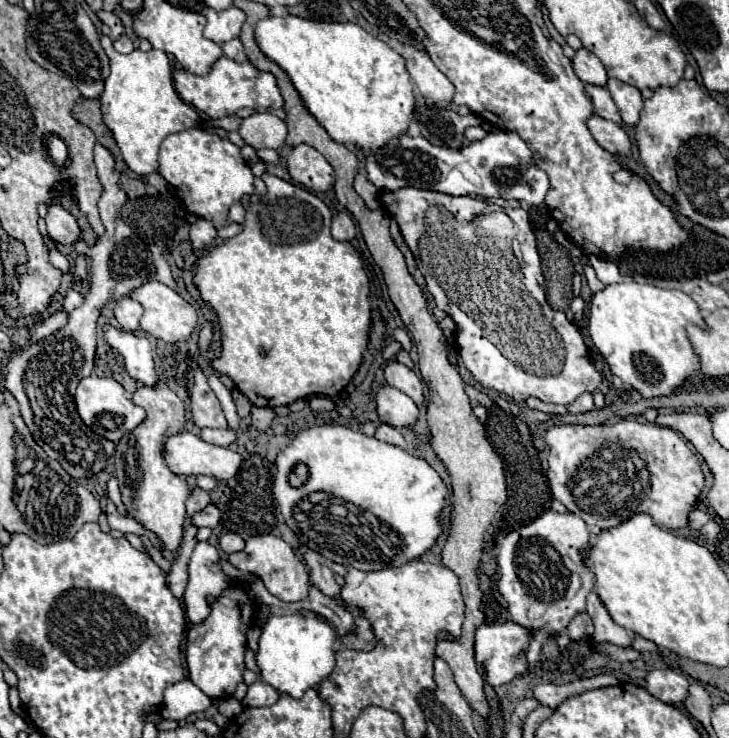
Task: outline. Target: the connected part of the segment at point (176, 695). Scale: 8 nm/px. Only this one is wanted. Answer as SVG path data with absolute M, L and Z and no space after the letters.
M182 680L166 688L160 712L164 720L184 720L192 712L204 712L210 704L214 704L214 700L208 698L198 686L190 680Z

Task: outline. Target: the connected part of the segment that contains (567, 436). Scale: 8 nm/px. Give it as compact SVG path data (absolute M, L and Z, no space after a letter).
M620 420L616 422L614 426L574 426L574 424L564 424L564 426L552 426L548 432L546 432L546 444L548 444L548 480L550 480L550 490L552 490L552 496L556 500L560 500L570 512L578 514L586 524L594 524L602 530L610 530L612 526L618 526L620 522L636 516L636 514L648 514L652 516L652 520L660 526L660 528L666 528L666 530L678 530L678 528L684 528L688 524L688 514L694 510L696 506L696 500L704 488L704 474L702 474L702 468L700 468L700 460L696 456L696 452L690 450L686 438L672 430L672 428L664 428L664 426L658 426L658 424L642 424L642 422L636 422L636 420Z

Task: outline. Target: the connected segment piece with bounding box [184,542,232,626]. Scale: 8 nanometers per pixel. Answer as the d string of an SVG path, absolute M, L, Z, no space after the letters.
M208 542L196 544L188 564L190 582L184 592L186 616L192 626L200 624L210 614L210 602L218 598L220 592L232 582L222 572L218 560L220 560L220 554L214 546L210 546Z

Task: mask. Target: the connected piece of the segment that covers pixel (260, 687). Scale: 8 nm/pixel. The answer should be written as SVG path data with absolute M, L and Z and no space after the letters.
M258 678L250 688L246 698L242 700L244 706L272 706L276 700L280 698L278 690L268 686L266 682L262 682L262 678Z

